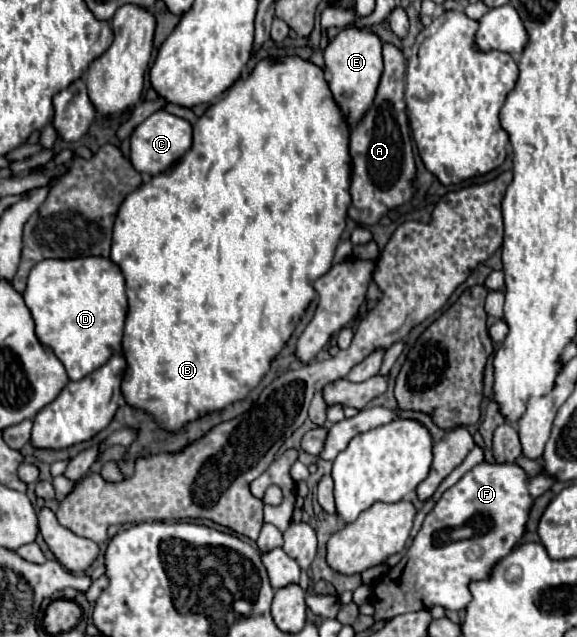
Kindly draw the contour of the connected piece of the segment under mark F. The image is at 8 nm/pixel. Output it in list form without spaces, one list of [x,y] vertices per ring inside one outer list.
[[[481,461],[471,471],[467,471],[453,487],[449,487],[435,507],[425,515],[423,525],[419,533],[415,535],[411,547],[405,551],[401,565],[403,569],[395,573],[387,573],[383,579],[379,579],[373,585],[373,621],[381,619],[393,619],[395,615],[407,613],[407,611],[419,611],[419,609],[431,609],[435,605],[441,605],[451,611],[461,611],[471,601],[469,585],[473,581],[483,581],[491,575],[493,567],[507,557],[513,547],[521,541],[525,533],[525,525],[529,519],[529,509],[533,501],[545,493],[556,482],[553,477],[544,474],[535,475],[533,481],[527,481],[527,473],[519,465],[497,465]]]

